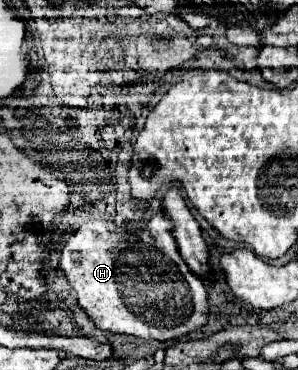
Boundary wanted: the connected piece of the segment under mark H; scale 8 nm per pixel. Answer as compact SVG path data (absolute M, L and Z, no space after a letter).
M159 210L143 228L139 228L139 222L115 226L115 222L107 220L87 220L71 232L63 246L59 268L75 288L79 306L93 318L97 328L117 334L131 334L143 340L175 340L207 322L209 304L205 286L181 258L175 238L171 236L171 228L173 224L167 212Z

